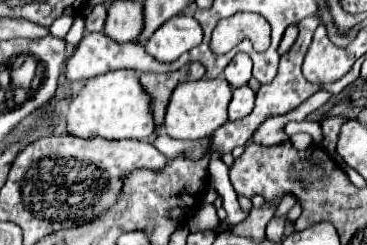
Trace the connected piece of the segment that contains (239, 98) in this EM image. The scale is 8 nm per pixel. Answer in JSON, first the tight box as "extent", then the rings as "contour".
{"extent":[230,85,254,119],"contour":[[[242,85],[238,89],[234,89],[232,101],[230,101],[230,119],[242,119],[246,115],[250,115],[254,109],[254,91],[248,85]]]}

